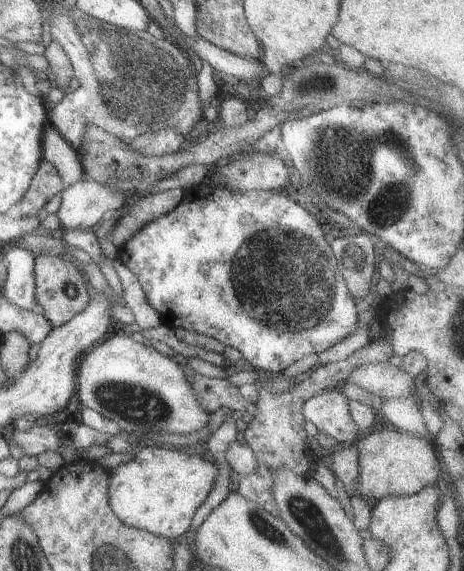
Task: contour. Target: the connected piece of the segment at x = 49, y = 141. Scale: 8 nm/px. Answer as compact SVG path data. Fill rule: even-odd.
M49 123L44 129L42 157L52 163L58 171L65 187L69 187L83 179L84 171L79 153L67 140Z

